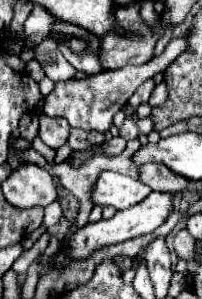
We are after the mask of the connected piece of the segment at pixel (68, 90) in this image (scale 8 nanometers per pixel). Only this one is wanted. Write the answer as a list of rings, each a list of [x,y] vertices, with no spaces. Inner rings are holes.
[[[172,39],[168,47],[164,49],[162,55],[152,57],[148,63],[132,69],[116,69],[108,73],[100,73],[96,77],[86,77],[86,79],[76,79],[76,81],[66,81],[66,83],[56,83],[54,91],[46,97],[44,113],[50,117],[64,117],[68,119],[70,127],[86,129],[86,131],[100,131],[106,133],[112,127],[112,117],[124,109],[132,93],[150,77],[156,73],[162,73],[186,47],[186,39]]]

